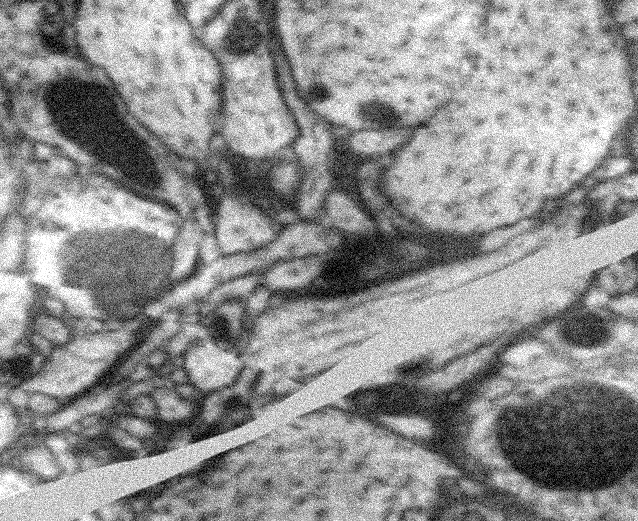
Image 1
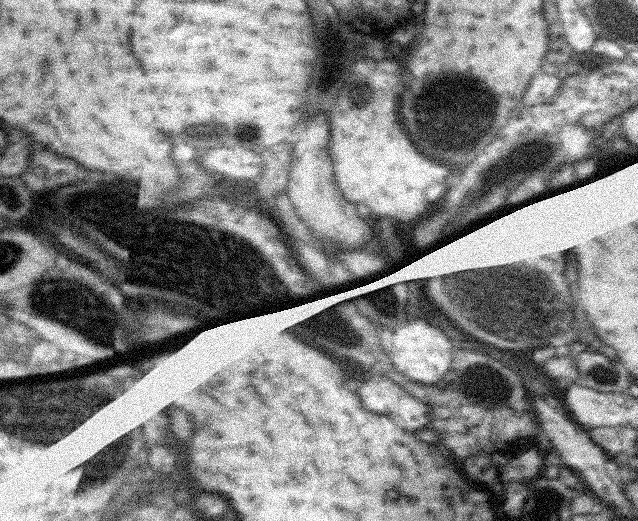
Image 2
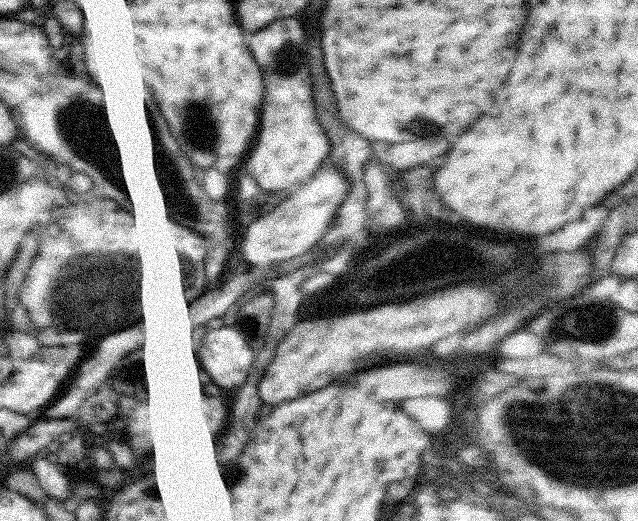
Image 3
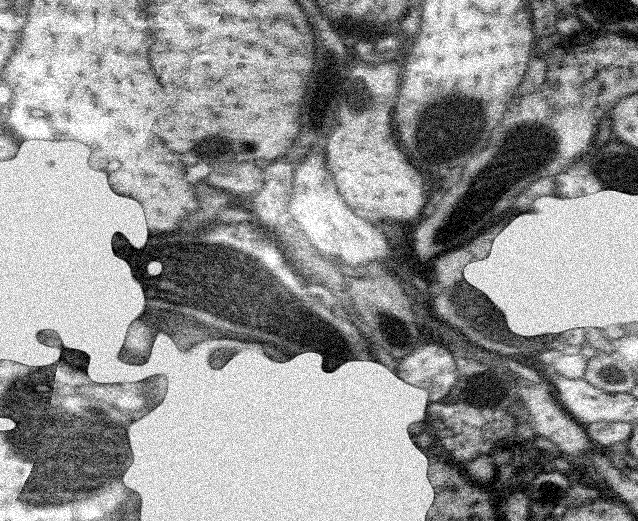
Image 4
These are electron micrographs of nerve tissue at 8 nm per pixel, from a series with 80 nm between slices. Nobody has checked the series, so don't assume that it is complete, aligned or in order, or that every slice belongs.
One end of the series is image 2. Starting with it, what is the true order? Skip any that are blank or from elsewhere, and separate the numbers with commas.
2, 4, 3, 1

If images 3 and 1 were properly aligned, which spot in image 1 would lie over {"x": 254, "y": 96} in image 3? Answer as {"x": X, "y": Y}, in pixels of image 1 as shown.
{"x": 210, "y": 76}

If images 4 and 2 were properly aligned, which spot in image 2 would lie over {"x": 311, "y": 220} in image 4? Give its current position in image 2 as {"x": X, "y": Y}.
{"x": 308, "y": 207}

